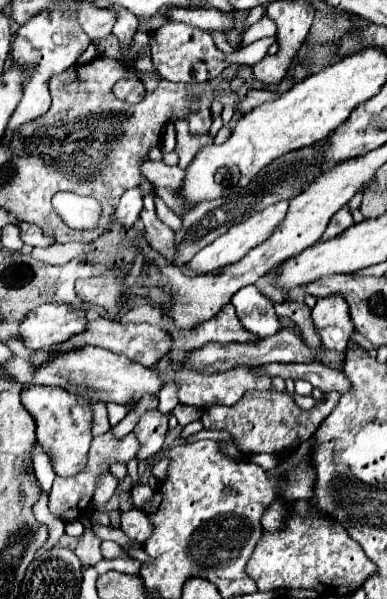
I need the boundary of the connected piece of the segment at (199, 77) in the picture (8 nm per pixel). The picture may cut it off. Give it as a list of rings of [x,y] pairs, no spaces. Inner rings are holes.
[[[174,23],[174,25],[164,25],[156,31],[150,33],[150,53],[152,53],[152,63],[156,67],[156,71],[168,79],[168,81],[182,81],[182,83],[202,83],[202,81],[212,81],[214,77],[218,77],[230,63],[240,65],[254,65],[258,63],[266,51],[268,45],[274,39],[260,39],[256,43],[248,46],[235,49],[233,53],[222,53],[220,49],[214,47],[212,37],[192,25],[186,23]]]

